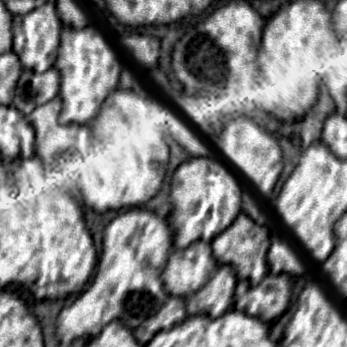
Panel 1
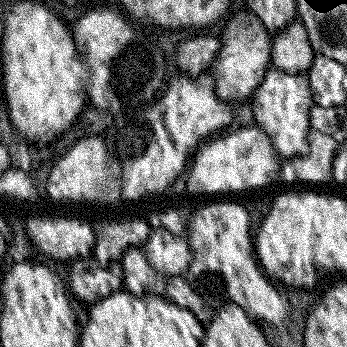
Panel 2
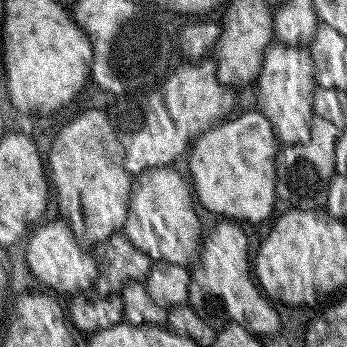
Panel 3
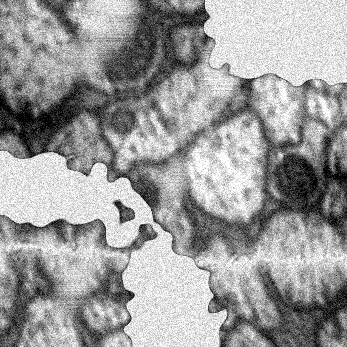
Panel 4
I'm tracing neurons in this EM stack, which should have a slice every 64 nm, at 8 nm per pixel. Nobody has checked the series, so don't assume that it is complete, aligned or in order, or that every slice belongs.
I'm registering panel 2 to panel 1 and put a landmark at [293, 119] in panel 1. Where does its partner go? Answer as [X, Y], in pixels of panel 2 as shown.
[37, 143]

